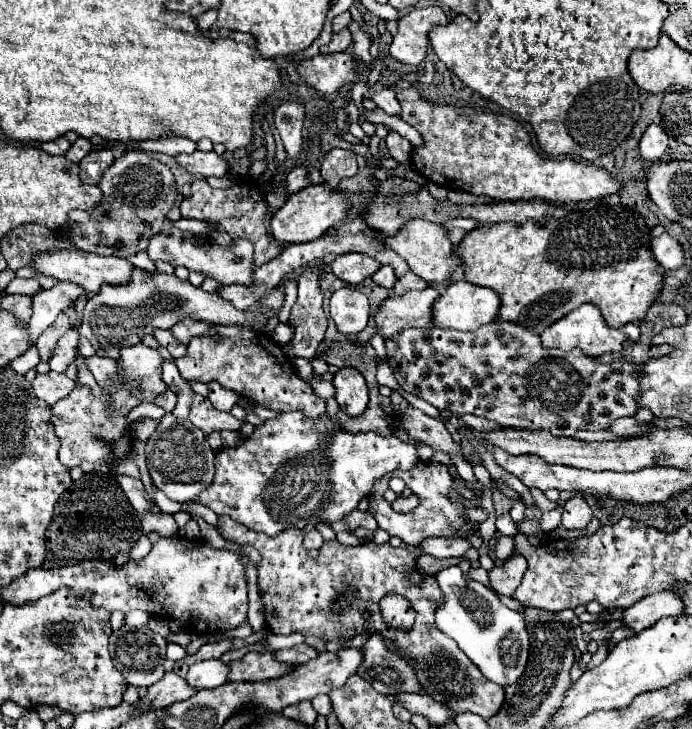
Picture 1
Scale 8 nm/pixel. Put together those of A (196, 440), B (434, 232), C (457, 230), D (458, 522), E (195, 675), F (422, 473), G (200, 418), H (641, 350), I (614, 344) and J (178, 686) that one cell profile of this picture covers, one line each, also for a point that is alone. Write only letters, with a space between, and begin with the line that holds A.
A
B
C
D F
E
G
H
I
J

